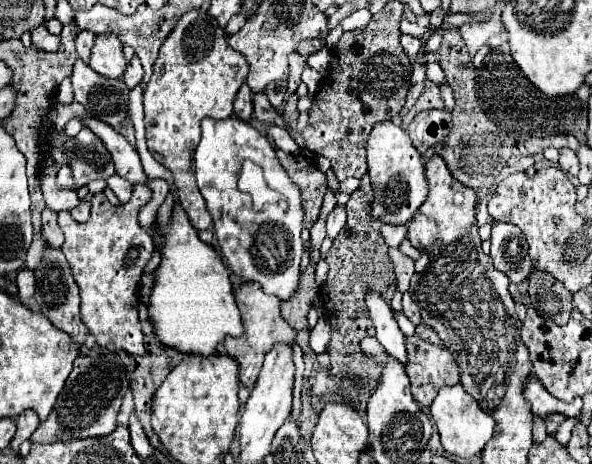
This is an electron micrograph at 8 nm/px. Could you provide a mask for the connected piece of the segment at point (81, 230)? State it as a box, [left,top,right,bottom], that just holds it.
[59,182,155,356]

